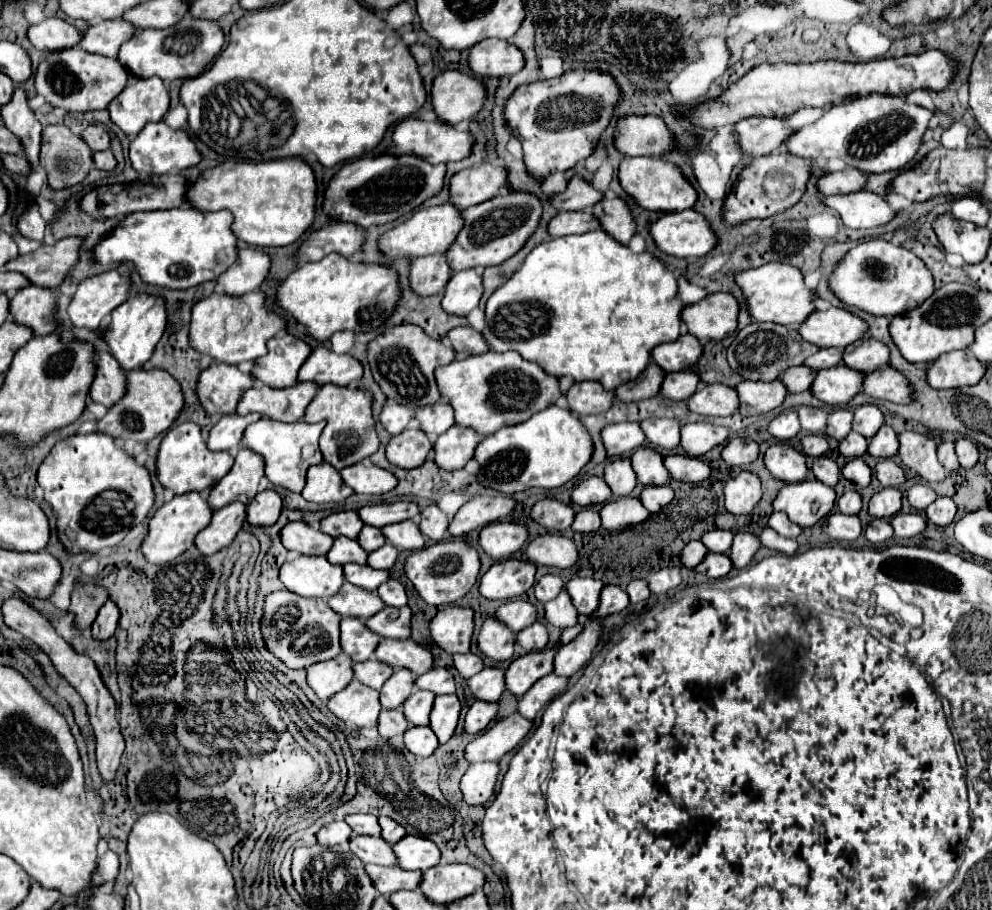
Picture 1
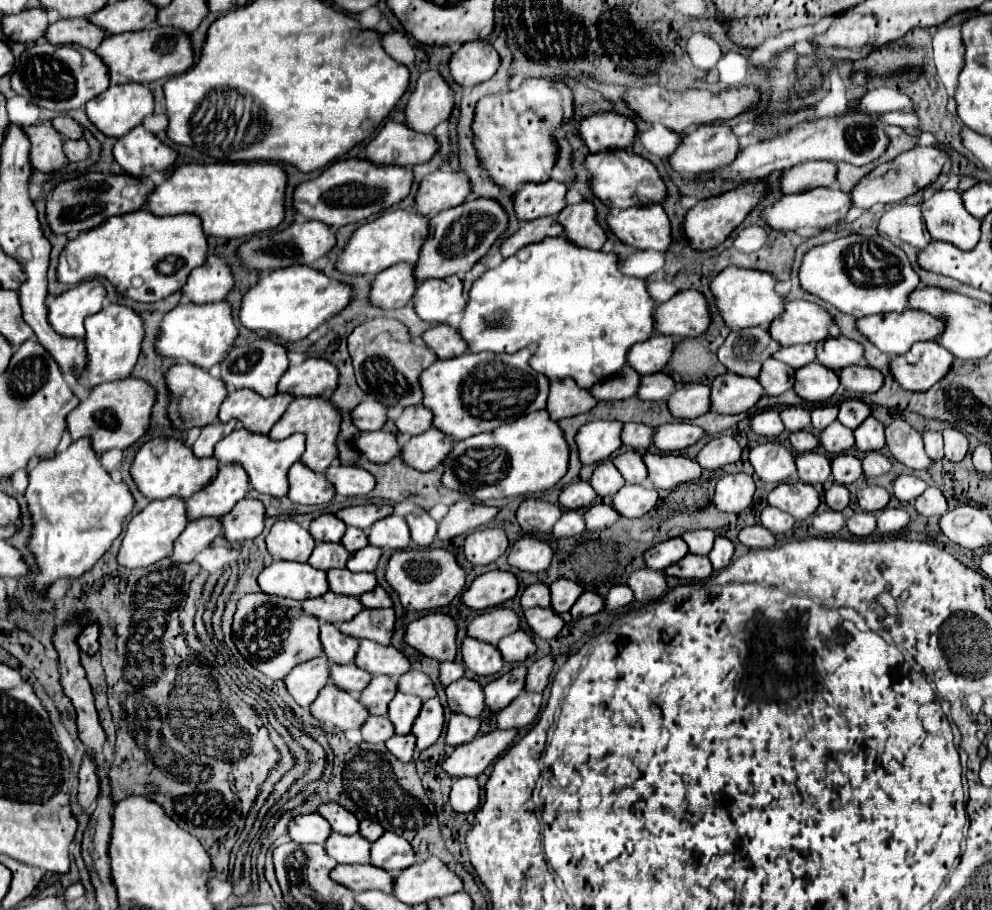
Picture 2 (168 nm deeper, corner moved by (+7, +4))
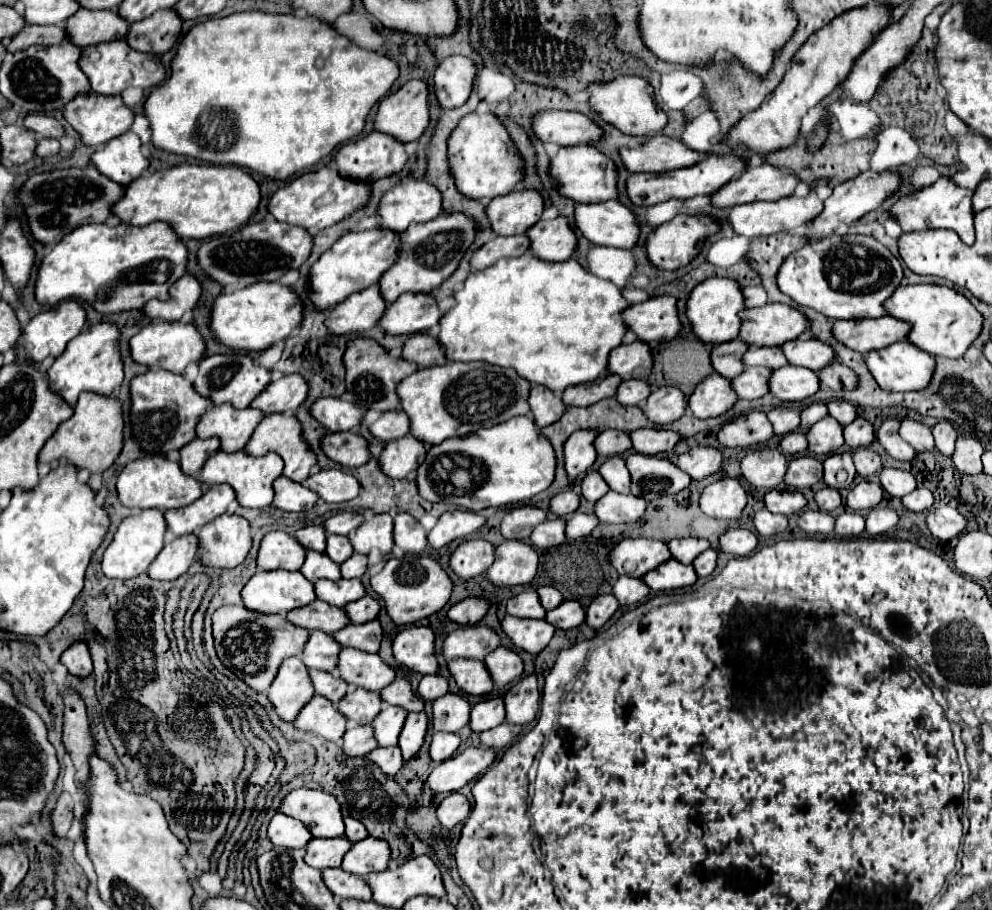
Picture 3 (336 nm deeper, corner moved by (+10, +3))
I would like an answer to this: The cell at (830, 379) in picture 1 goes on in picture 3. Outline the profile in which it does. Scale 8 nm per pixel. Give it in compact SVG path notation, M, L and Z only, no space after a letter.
M785 366L773 370L773 378L769 380L771 394L775 394L781 400L801 402L809 396L813 396L821 384L817 372L801 366Z

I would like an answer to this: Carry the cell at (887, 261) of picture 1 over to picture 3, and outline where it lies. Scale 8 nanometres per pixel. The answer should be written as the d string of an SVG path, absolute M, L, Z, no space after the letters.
M831 234L831 236L827 236L827 238L821 238L821 240L815 240L815 242L809 242L809 246L805 246L805 248L801 248L797 254L791 254L785 262L783 262L783 266L781 266L781 270L779 270L779 274L777 274L777 286L787 294L787 296L791 296L799 306L807 306L807 308L813 308L813 310L817 310L817 312L823 312L825 316L829 316L829 318L833 318L833 320L849 320L849 318L879 318L879 316L889 316L889 312L887 312L887 308L885 308L885 300L893 294L893 290L897 290L897 286L901 286L901 282L903 282L903 266L901 266L901 262L889 252L889 248L887 246L883 246L879 240L875 240L873 236L867 236L867 234L847 234L847 236L839 236L839 234Z

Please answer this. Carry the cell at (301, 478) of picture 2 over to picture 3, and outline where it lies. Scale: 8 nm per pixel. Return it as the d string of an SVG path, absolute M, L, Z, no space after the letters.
M279 476L273 482L275 488L275 502L273 506L285 510L285 512L303 512L303 510L311 510L317 500L319 494L309 490L305 484L301 482L293 482L287 476Z

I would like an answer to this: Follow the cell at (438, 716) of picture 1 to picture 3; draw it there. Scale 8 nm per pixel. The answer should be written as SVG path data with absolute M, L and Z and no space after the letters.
M411 712L405 720L403 732L399 736L399 748L403 752L403 758L411 758L413 754L419 752L419 748L425 742L425 734L427 734L427 714L425 712Z

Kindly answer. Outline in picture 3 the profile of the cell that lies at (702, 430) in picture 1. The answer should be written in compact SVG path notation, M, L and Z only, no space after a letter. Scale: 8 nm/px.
M641 428L641 430L633 430L629 436L631 436L635 452L639 454L669 452L681 440L677 432L665 430L665 428Z

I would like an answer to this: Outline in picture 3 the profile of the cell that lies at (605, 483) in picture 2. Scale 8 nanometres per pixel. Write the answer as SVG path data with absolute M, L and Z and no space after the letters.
M589 472L581 482L581 494L589 502L597 502L607 492L609 492L609 486L607 486L607 482L603 480L603 476L599 472Z

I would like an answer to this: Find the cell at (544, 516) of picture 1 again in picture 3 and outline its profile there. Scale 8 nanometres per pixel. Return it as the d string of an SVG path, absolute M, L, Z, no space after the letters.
M517 506L509 510L501 522L501 534L505 538L515 538L527 542L533 528L547 520L547 512L537 506Z

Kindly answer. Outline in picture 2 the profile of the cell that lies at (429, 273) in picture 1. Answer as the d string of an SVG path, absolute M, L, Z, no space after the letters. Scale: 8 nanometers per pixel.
M398 263L380 271L370 287L368 299L372 307L378 309L398 309L406 307L412 301L416 291L416 279L412 277L412 265Z

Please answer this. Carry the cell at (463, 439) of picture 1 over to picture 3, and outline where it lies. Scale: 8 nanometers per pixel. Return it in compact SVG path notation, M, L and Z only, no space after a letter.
M403 436L399 440L391 440L381 454L381 468L391 478L407 478L409 472L417 472L421 462L425 460L427 446L415 436Z

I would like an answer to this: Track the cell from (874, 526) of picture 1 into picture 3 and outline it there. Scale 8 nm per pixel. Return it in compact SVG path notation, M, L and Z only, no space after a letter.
M843 512L837 516L835 534L839 536L859 536L865 530L865 518L859 512Z

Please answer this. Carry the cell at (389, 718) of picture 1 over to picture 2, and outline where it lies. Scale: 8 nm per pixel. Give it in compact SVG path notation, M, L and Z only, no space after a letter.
M386 715L368 717L366 723L362 725L362 737L366 743L386 743L392 735L394 735L394 729Z

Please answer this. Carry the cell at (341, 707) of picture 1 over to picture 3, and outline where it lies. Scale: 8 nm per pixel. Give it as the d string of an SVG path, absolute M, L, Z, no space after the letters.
M315 694L295 718L297 730L311 730L331 742L341 742L347 730L347 718L321 694Z

